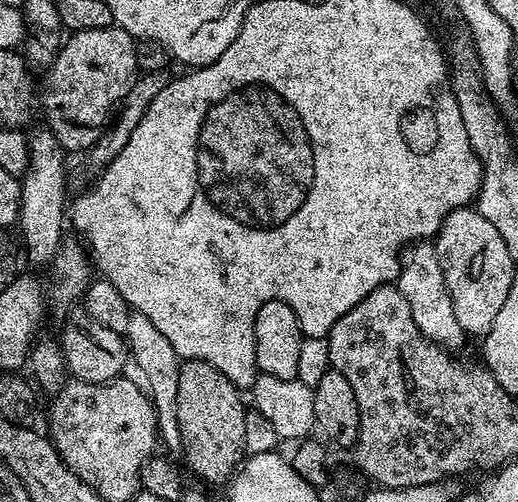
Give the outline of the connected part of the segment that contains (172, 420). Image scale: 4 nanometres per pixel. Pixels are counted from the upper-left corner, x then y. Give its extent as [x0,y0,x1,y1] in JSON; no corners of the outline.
[123,314,182,452]

